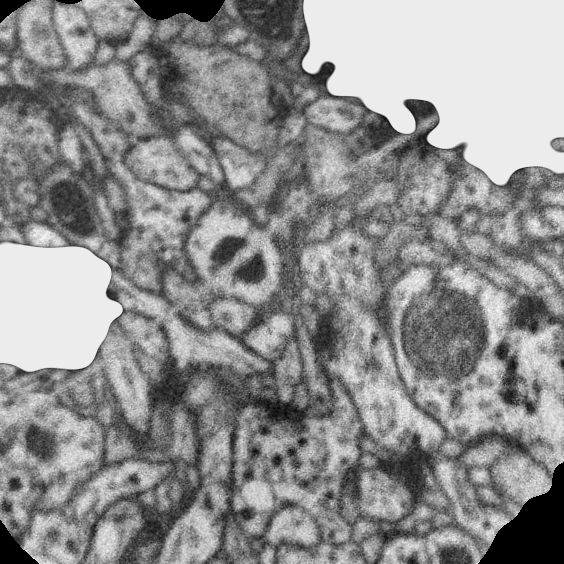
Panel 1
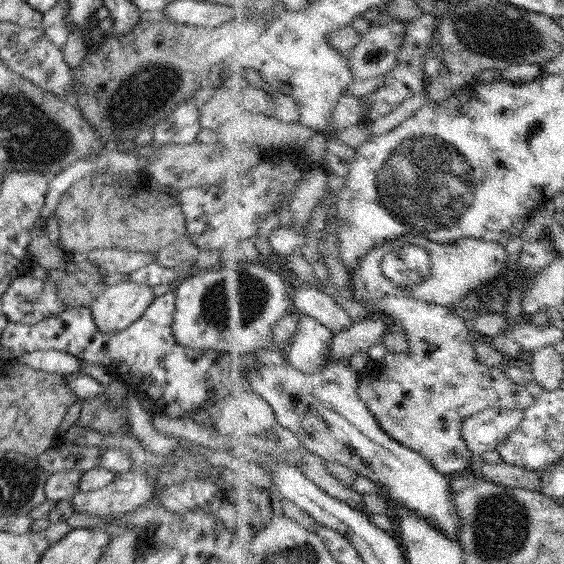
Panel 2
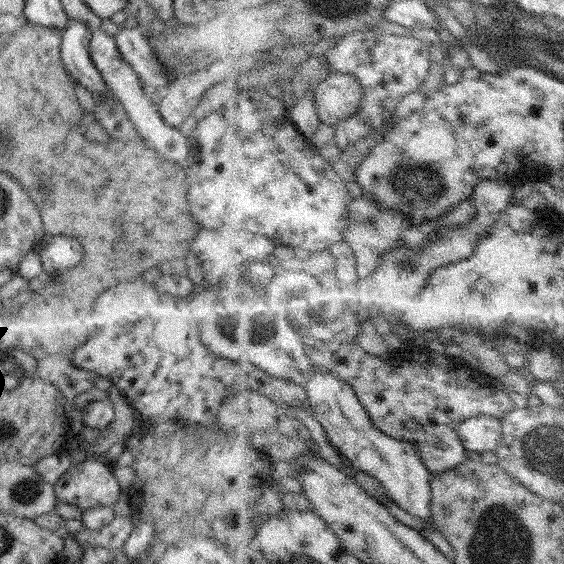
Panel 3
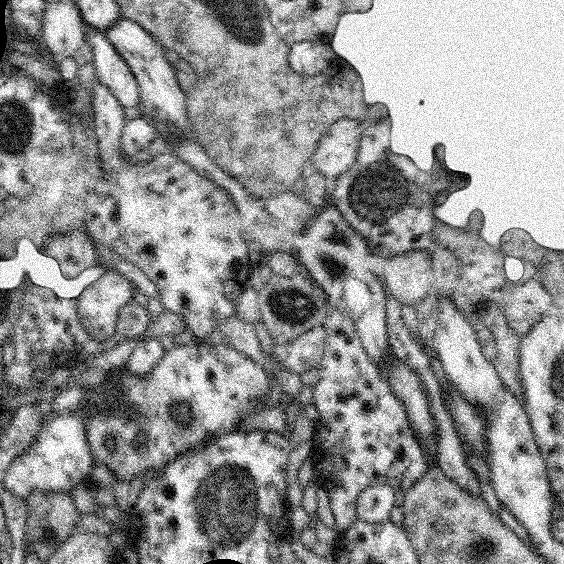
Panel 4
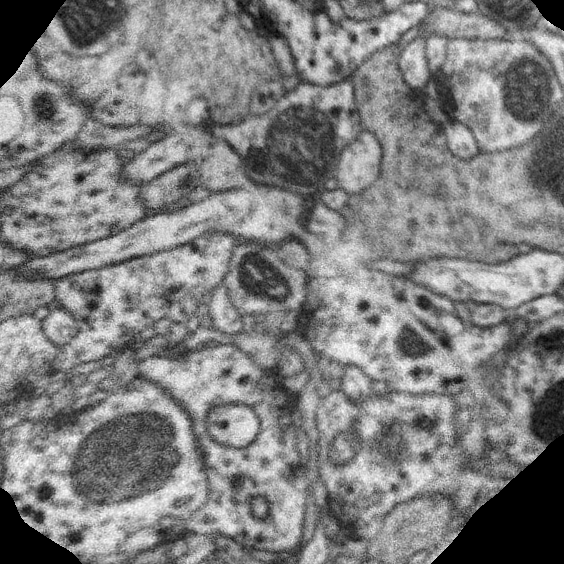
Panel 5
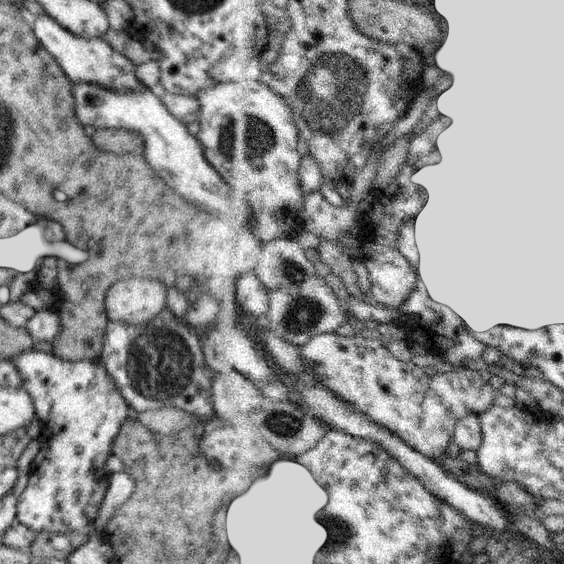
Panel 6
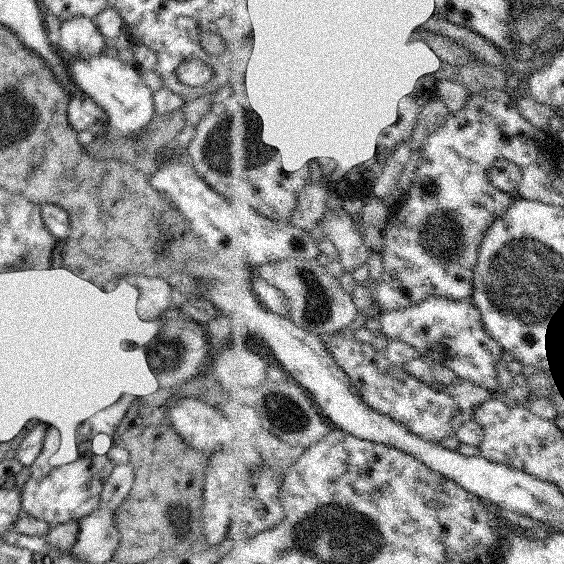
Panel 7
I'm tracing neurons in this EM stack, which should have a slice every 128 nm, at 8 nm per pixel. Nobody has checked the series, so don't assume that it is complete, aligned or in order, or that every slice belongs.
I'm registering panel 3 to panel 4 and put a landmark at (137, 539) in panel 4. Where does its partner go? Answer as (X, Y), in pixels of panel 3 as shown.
(562, 212)

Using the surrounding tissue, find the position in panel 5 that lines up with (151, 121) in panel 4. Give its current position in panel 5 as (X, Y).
(489, 299)

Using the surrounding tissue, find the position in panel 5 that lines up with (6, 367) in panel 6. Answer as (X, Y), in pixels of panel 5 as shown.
(394, 17)

